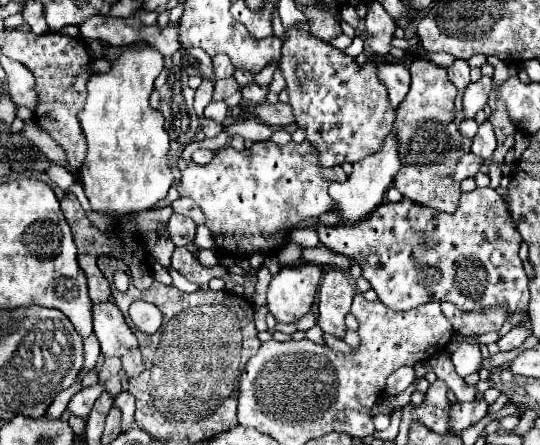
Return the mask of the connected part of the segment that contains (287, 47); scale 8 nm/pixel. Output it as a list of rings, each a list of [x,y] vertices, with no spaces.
[[[296,28],[290,30],[290,38],[282,44],[282,58],[280,66],[286,78],[288,90],[288,104],[292,106],[296,126],[306,132],[306,140],[314,144],[322,168],[344,164],[344,162],[358,162],[364,156],[370,156],[384,144],[384,138],[392,132],[392,124],[396,120],[396,110],[388,104],[388,92],[384,84],[378,80],[378,64],[366,62],[364,66],[356,64],[356,60],[342,50],[332,48],[330,44],[314,38],[310,32],[300,32]]]

